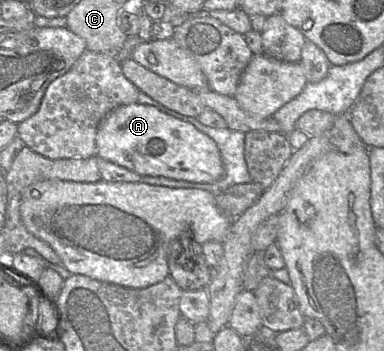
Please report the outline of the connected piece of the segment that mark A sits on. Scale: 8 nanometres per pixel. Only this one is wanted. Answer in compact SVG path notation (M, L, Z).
M138 102L117 107L101 121L96 155L140 176L163 176L194 183L211 183L224 174L215 141L194 125Z

